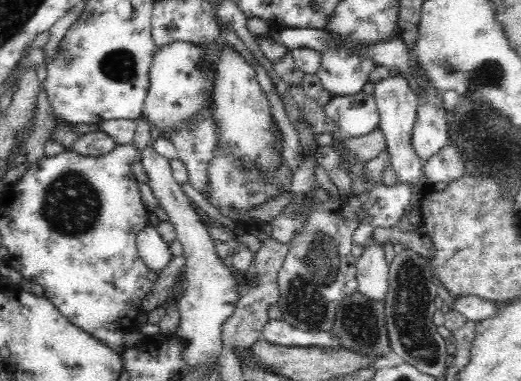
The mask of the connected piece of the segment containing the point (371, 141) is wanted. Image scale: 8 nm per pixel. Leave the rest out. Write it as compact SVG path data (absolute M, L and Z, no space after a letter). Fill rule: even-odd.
M380 127L360 137L344 137L340 143L338 160L342 172L353 177L351 169L358 162L370 161L386 149L386 140Z

